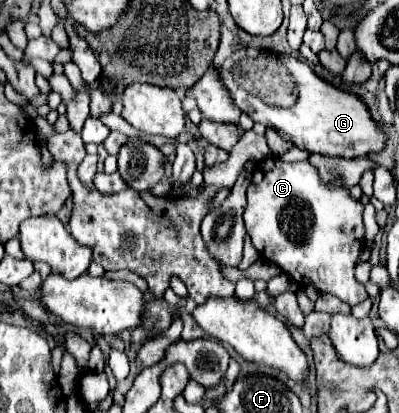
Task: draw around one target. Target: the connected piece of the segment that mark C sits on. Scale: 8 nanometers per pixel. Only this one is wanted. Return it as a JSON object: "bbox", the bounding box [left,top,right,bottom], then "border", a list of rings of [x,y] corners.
{"bbox":[244,157,366,307],"border":[[[280,157],[262,159],[252,173],[244,225],[260,257],[278,265],[300,287],[312,285],[320,293],[332,293],[350,307],[366,299],[366,289],[354,279],[356,259],[364,241],[364,205],[350,195],[342,177],[332,183],[320,179],[308,161],[286,163]]]}

